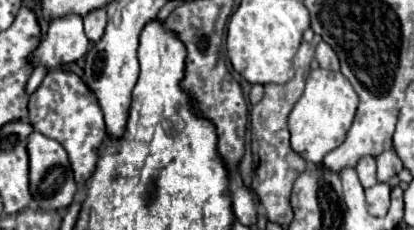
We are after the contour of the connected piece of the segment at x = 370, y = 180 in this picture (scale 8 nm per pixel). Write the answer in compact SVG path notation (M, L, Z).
M362 157L356 165L356 173L358 173L364 189L376 185L378 183L378 179L376 179L376 159L374 157Z

